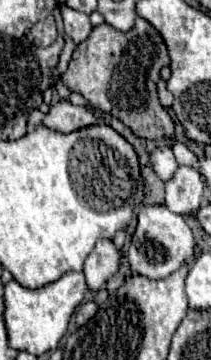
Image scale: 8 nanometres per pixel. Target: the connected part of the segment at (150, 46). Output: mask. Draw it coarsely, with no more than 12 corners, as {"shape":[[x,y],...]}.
{"shape":[[144,18],[76,46],[62,82],[136,136],[174,122],[156,94],[170,58]]}

